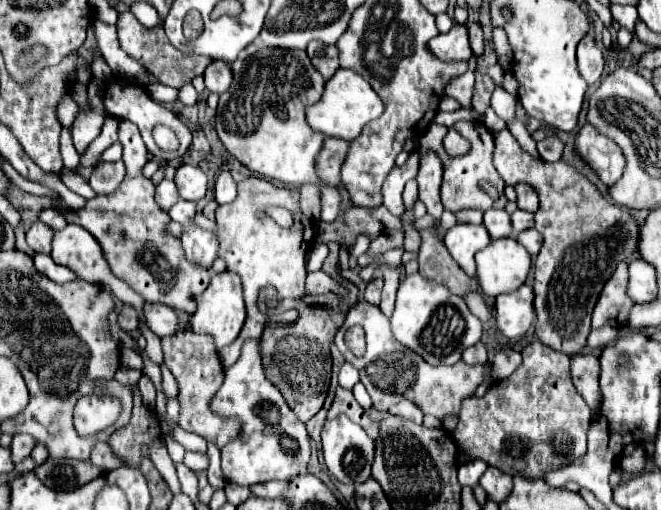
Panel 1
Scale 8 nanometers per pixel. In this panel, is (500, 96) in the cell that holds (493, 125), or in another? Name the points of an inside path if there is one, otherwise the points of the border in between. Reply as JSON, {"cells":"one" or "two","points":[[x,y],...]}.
{"cells":"two","points":[[490,107],[492,107],[492,110],[494,110],[494,112],[500,118],[502,118],[502,120],[506,121]]}

